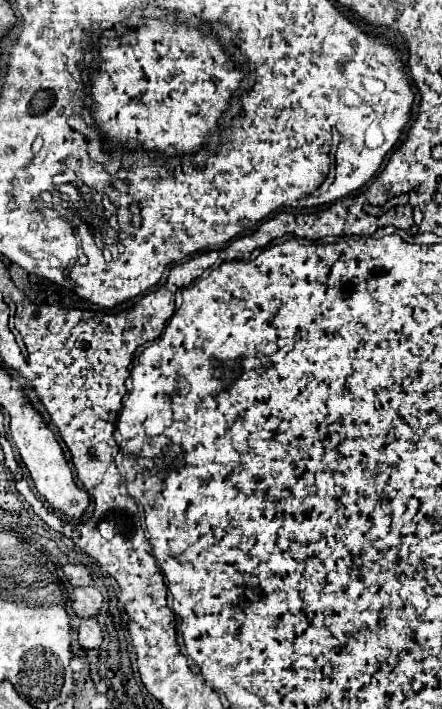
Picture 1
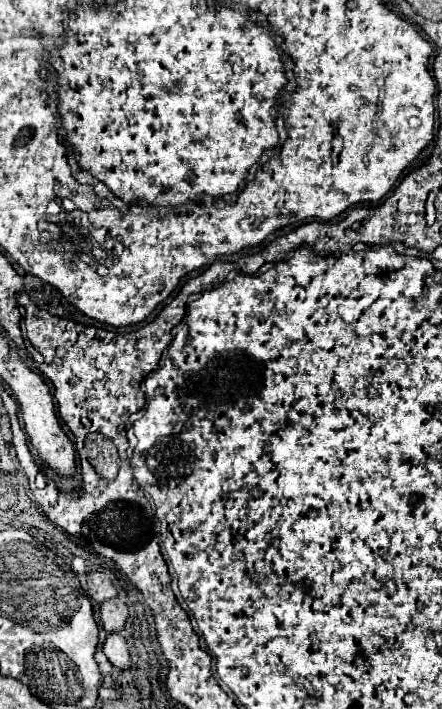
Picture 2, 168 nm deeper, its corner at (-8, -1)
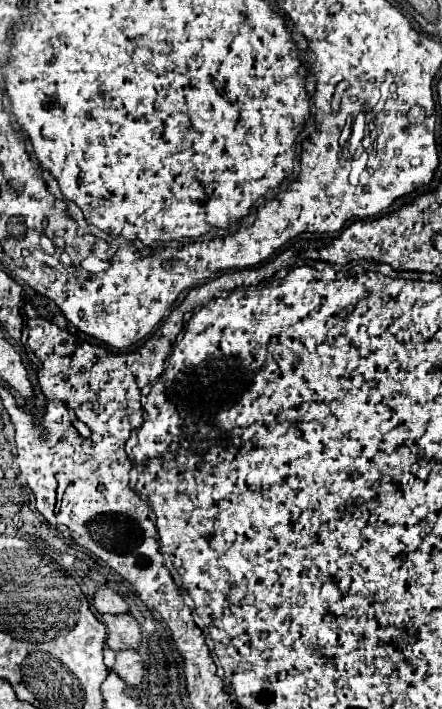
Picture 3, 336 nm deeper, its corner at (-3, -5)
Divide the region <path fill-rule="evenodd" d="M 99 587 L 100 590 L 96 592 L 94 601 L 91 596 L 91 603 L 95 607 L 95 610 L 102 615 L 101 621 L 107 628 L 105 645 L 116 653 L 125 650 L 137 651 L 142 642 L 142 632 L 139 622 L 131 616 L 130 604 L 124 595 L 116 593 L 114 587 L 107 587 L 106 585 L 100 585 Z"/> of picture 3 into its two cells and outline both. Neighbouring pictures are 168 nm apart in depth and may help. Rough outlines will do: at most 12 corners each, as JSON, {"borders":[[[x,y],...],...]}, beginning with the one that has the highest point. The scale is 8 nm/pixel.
{"borders":[[[100,585],[91,603],[99,614],[127,614],[130,604],[114,587]],[[104,614],[105,645],[137,651],[140,624],[127,614]]]}

